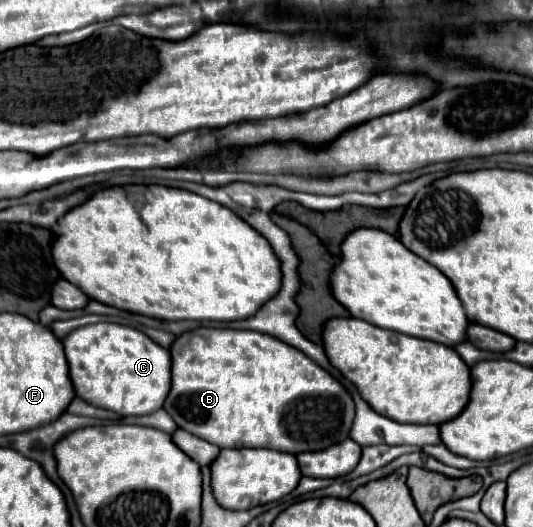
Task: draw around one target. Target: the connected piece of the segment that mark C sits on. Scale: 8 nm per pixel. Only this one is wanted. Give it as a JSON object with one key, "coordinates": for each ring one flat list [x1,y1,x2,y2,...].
{"coordinates":[[101,322,101,324,91,324,85,328,73,330,63,340,63,346,65,346,69,376,73,380,75,392,85,402,105,410,113,410,121,416,141,416,141,414,151,414,163,408,163,400,167,398,167,392,171,388,171,354,169,350,161,348,143,332,129,326,121,326,121,324]]}

